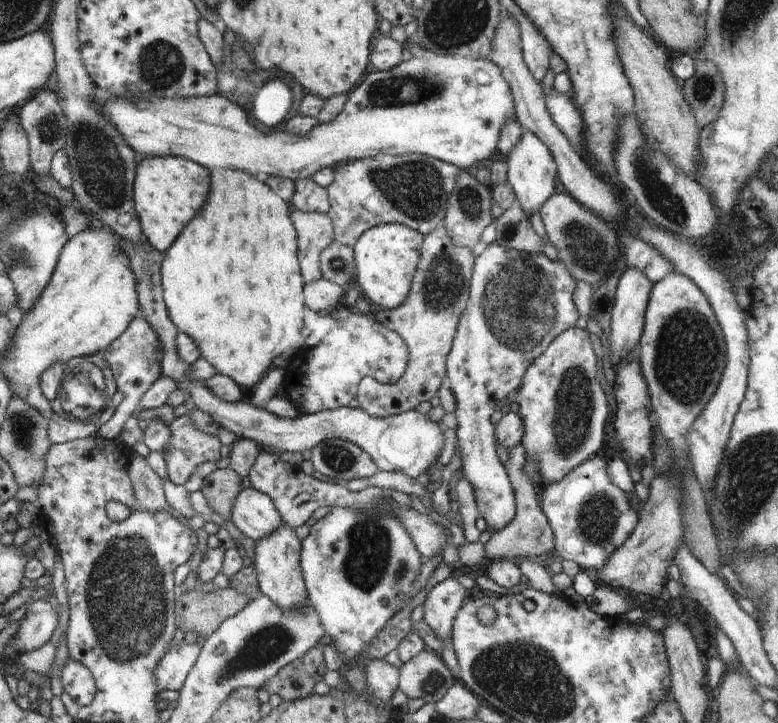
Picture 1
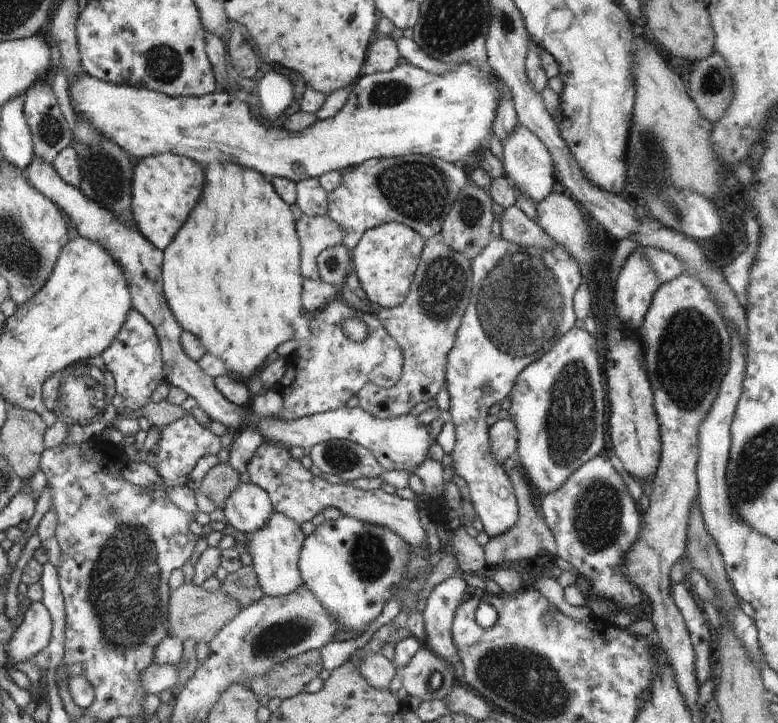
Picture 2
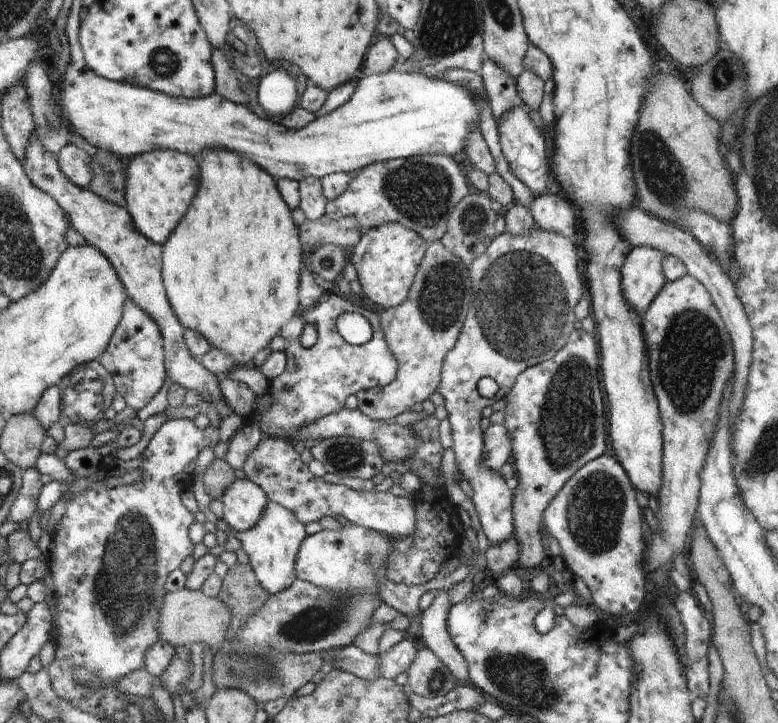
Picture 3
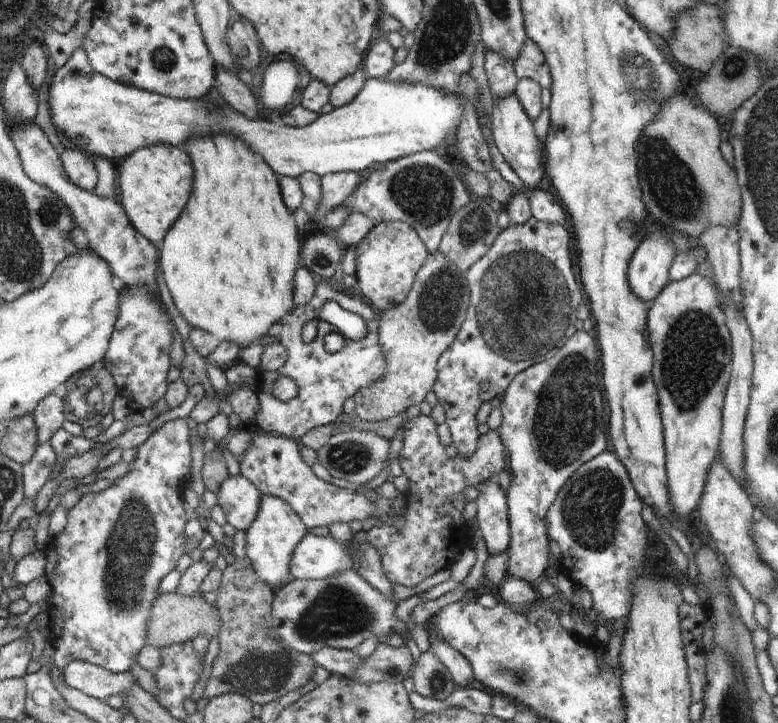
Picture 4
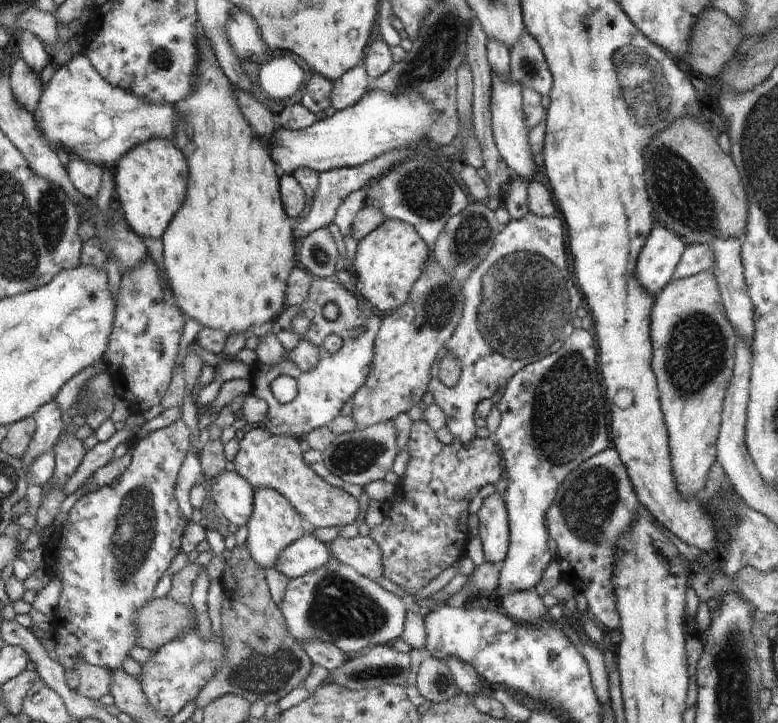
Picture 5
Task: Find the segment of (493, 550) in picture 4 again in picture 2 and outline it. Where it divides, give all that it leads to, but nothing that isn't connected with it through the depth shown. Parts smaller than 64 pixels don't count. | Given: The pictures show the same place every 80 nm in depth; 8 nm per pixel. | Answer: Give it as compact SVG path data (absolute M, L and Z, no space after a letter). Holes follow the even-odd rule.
M493 238L484 251L471 261L473 284L467 310L457 331L454 347L448 354L445 383L450 395L450 417L455 427L456 442L451 453L455 474L468 484L468 493L476 518L482 522L484 531L492 536L500 536L514 527L518 519L518 506L515 493L507 473L498 464L490 450L490 426L486 422L491 406L504 403L512 393L518 376L532 362L544 356L552 346L575 328L577 320L574 313L574 294L582 284L582 275L578 264L568 250L560 244L552 243L550 248L524 248L512 244L504 238Z

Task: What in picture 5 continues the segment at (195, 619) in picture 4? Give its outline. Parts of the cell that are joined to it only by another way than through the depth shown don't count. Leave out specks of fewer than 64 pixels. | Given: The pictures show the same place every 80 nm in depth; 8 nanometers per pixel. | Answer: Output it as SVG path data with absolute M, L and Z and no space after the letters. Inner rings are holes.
M170 597L148 601L135 620L135 644L148 650L164 646L184 629L196 627L195 613L191 605L183 605Z

